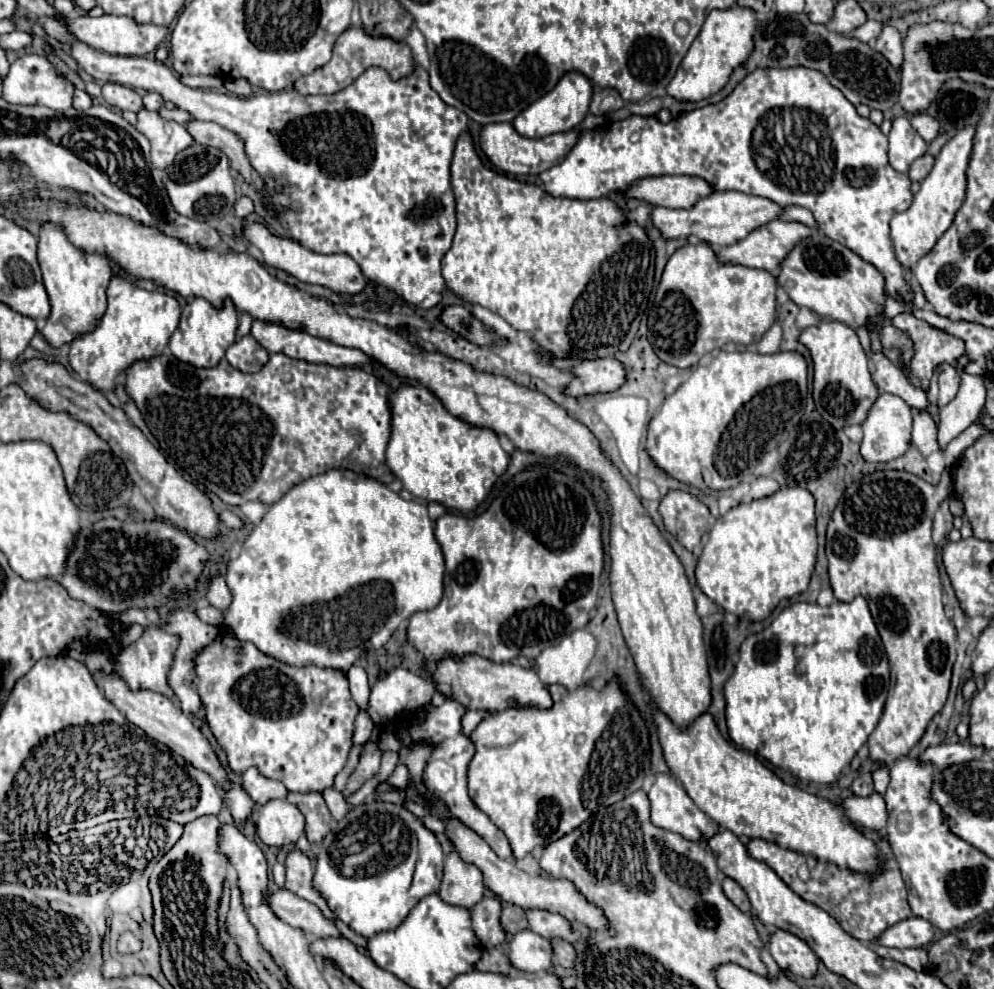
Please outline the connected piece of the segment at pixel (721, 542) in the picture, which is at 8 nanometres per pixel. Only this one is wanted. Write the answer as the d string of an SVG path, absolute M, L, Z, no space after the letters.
M799 486L781 488L773 496L737 504L721 516L709 530L709 540L697 562L699 588L717 602L719 608L751 622L765 620L783 598L793 598L807 590L817 562L817 532L815 532L815 498Z

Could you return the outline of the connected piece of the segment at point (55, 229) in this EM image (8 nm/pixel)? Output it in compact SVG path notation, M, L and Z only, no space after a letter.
M43 222L39 230L39 244L37 244L37 258L43 272L43 282L51 300L51 314L45 322L45 328L41 330L43 336L51 346L61 346L65 342L71 342L75 336L85 334L97 326L97 318L107 308L105 290L113 276L109 258L105 254L89 254L85 250L79 250L67 240L65 230L59 224Z

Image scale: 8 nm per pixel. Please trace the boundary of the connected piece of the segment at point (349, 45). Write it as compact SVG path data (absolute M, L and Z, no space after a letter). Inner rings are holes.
M353 26L353 28L347 28L335 42L331 60L325 66L319 66L313 74L299 78L295 82L295 90L305 96L307 94L335 94L343 90L345 86L349 86L359 76L359 70L367 70L369 66L379 66L387 70L391 78L399 80L399 78L411 76L413 70L417 68L417 62L413 60L411 48L405 42L395 42L393 38L371 38L371 34L367 34L361 26Z

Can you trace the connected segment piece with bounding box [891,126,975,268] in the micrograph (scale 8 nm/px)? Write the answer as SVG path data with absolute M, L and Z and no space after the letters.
M965 126L961 132L957 132L935 158L935 166L921 182L921 190L915 194L911 208L893 216L891 240L897 260L903 264L903 268L913 268L917 260L935 246L937 238L941 238L943 232L951 226L955 212L961 208L967 190L967 166L973 150L973 136L975 126Z

